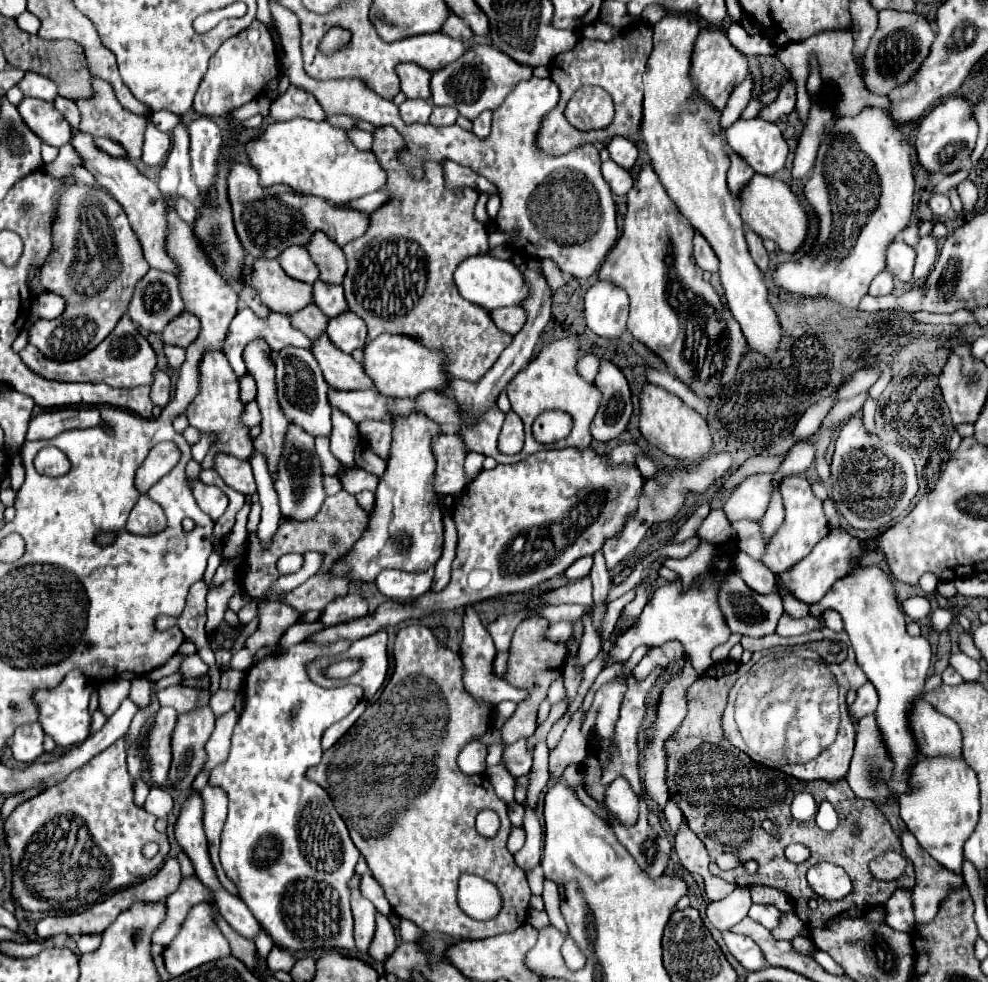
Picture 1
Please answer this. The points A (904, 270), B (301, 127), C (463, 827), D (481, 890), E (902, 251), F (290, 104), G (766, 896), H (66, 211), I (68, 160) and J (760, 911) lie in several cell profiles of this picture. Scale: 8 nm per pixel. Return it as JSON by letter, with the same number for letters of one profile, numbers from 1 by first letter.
{"A":1,"B":2,"C":3,"D":4,"E":1,"F":5,"G":6,"H":7,"I":8,"J":9}

